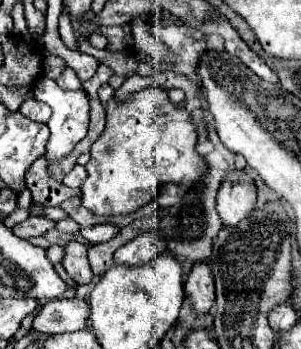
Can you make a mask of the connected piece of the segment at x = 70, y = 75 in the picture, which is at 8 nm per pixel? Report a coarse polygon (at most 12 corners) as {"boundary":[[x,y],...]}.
{"boundary":[[72,68],[56,80],[64,90],[76,90],[82,86]]}

